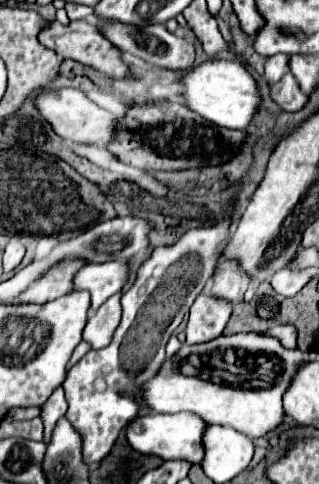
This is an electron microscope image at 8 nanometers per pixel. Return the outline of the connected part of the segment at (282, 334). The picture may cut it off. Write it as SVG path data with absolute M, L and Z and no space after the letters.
M278 325L276 329L270 329L270 331L266 331L264 335L272 335L272 337L276 337L278 341L282 341L282 345L284 345L286 349L294 349L294 347L298 347L298 343L296 343L298 331L296 331L294 325Z

